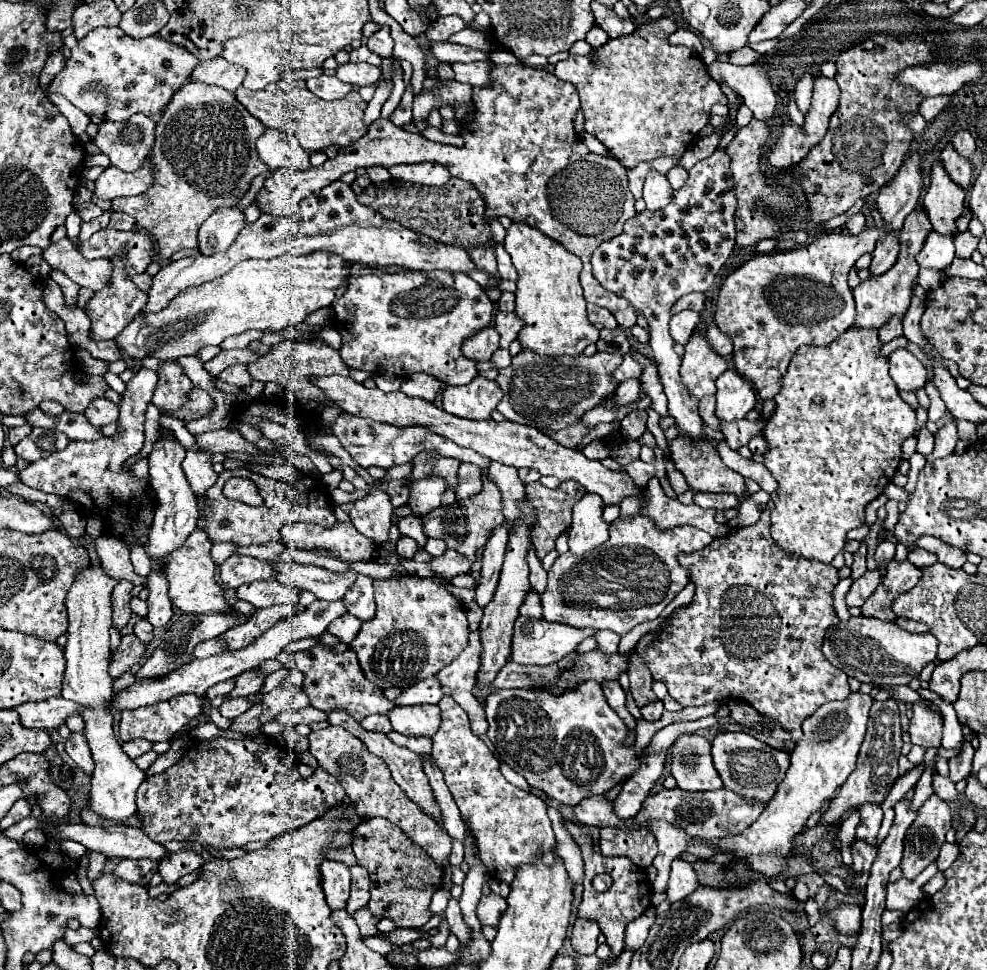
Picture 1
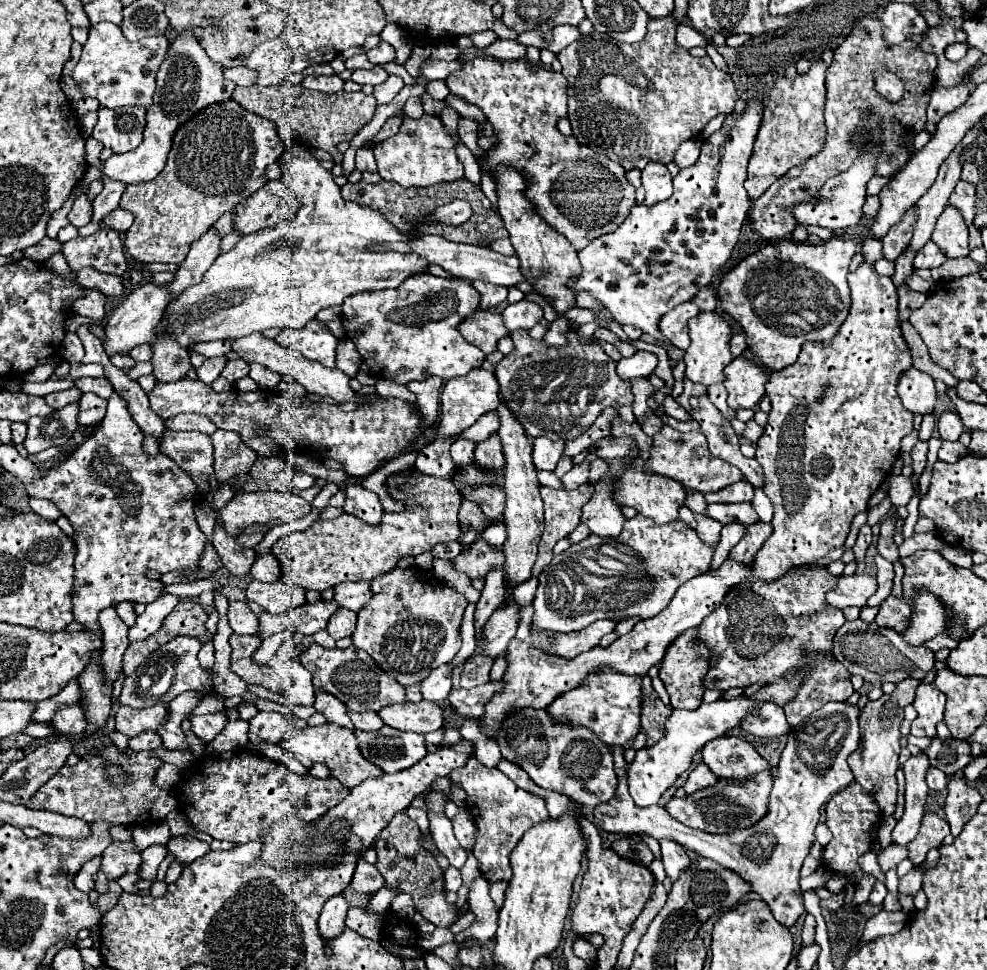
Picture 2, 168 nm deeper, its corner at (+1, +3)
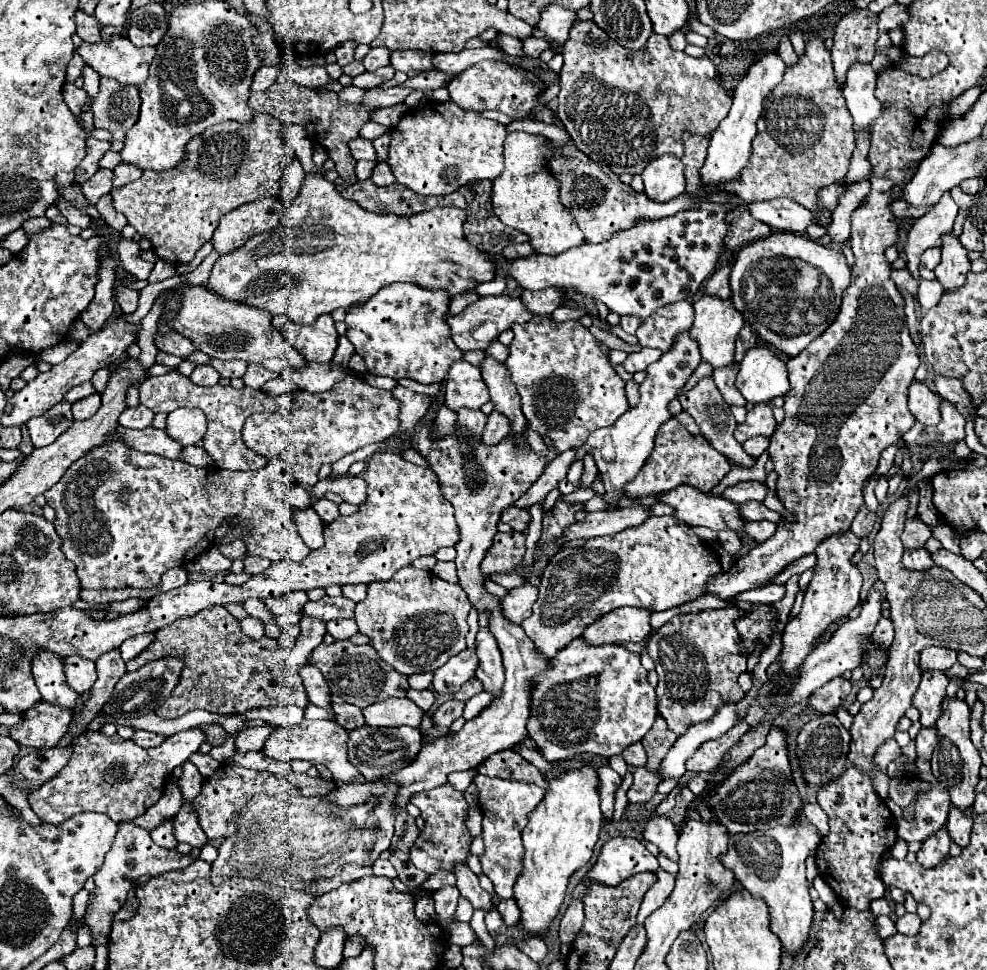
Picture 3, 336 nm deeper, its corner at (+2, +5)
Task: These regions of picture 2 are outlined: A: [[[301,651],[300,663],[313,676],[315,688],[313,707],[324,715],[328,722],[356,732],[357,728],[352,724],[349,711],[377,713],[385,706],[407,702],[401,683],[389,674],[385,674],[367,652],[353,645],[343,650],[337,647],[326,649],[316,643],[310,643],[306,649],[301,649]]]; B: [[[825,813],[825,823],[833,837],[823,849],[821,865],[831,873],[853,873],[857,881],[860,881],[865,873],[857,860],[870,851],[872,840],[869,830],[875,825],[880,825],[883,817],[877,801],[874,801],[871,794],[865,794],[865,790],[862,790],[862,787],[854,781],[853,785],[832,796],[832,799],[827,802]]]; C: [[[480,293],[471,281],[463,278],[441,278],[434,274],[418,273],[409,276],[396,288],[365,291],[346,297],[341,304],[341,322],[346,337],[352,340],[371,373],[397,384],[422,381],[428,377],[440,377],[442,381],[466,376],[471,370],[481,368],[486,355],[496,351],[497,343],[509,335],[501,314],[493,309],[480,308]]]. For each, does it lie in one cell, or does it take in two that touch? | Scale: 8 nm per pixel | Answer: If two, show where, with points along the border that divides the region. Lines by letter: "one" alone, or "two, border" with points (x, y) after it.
A: two, border (315, 691), (318, 689), (328, 691), (337, 697), (348, 711)
B: one
C: two, border (480, 309), (468, 315), (457, 326), (457, 330), (467, 341), (475, 345), (485, 355)

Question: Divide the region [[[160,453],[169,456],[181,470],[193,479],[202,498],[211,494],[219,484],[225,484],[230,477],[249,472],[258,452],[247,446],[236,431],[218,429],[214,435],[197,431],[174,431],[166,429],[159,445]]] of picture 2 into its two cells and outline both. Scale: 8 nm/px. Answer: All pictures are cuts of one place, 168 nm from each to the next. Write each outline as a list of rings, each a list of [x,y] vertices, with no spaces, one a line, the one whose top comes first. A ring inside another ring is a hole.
[[[166,429],[159,445],[160,453],[169,456],[193,479],[202,498],[218,487],[214,471],[214,445],[211,435],[197,431]]]
[[[218,429],[211,435],[214,445],[214,471],[219,484],[225,484],[230,477],[249,472],[258,452],[247,446],[236,431]]]

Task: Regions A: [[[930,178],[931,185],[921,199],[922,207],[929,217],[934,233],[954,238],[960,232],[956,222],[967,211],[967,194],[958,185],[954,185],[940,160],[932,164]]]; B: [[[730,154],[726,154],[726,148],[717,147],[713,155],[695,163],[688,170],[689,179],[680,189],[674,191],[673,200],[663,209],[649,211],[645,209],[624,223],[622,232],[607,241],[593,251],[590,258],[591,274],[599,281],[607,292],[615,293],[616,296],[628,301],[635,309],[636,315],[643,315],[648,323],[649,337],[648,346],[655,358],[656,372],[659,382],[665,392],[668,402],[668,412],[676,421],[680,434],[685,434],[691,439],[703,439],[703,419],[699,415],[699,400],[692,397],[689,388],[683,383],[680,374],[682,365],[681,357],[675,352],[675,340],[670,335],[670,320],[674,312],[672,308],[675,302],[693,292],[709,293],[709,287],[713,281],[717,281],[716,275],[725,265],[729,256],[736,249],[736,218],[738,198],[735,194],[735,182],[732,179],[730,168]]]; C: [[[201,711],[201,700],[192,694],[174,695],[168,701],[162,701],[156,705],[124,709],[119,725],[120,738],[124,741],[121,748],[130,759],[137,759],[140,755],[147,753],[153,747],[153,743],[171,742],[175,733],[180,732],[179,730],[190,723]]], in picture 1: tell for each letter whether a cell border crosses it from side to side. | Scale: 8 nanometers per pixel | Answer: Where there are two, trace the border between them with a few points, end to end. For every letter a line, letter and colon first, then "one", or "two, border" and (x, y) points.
A: one
B: one
C: two, border (124, 742), (132, 738), (142, 737), (152, 743)

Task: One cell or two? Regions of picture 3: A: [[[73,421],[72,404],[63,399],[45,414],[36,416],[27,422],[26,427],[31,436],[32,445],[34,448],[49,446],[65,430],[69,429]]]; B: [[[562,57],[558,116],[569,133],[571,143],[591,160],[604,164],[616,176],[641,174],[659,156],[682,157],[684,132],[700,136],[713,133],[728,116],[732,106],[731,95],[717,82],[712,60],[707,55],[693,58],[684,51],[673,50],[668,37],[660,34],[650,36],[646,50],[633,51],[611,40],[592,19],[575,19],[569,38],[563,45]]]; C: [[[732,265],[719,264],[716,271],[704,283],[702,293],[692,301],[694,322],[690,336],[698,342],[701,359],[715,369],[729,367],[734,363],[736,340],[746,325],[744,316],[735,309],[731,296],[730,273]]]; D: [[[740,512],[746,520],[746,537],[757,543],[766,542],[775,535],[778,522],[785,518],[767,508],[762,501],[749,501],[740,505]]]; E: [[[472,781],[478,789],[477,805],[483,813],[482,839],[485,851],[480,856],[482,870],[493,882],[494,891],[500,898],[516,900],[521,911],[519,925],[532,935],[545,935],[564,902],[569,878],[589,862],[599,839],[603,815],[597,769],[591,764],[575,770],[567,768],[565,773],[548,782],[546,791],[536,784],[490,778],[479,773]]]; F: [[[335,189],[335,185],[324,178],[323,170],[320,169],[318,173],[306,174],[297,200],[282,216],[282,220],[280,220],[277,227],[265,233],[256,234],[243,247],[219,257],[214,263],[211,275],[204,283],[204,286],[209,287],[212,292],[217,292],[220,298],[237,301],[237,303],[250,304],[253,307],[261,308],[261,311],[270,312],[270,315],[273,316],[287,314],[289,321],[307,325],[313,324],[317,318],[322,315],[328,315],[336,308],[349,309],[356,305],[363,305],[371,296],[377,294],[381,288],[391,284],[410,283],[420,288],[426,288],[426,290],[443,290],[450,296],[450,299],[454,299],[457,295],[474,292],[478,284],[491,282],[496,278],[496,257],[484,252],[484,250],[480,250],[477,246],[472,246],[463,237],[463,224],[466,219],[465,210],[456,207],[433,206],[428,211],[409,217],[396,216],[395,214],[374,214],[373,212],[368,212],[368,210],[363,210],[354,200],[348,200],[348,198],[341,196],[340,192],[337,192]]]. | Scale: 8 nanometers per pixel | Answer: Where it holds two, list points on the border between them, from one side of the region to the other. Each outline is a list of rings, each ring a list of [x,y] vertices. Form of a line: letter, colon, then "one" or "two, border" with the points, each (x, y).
A: one
B: one
C: two, border (701, 293), (715, 295), (729, 299)
D: two, border (746, 522), (765, 519), (772, 521), (776, 525)
E: two, border (546, 791), (528, 813), (522, 828), (523, 854), (521, 870), (512, 888), (514, 897)
F: one

